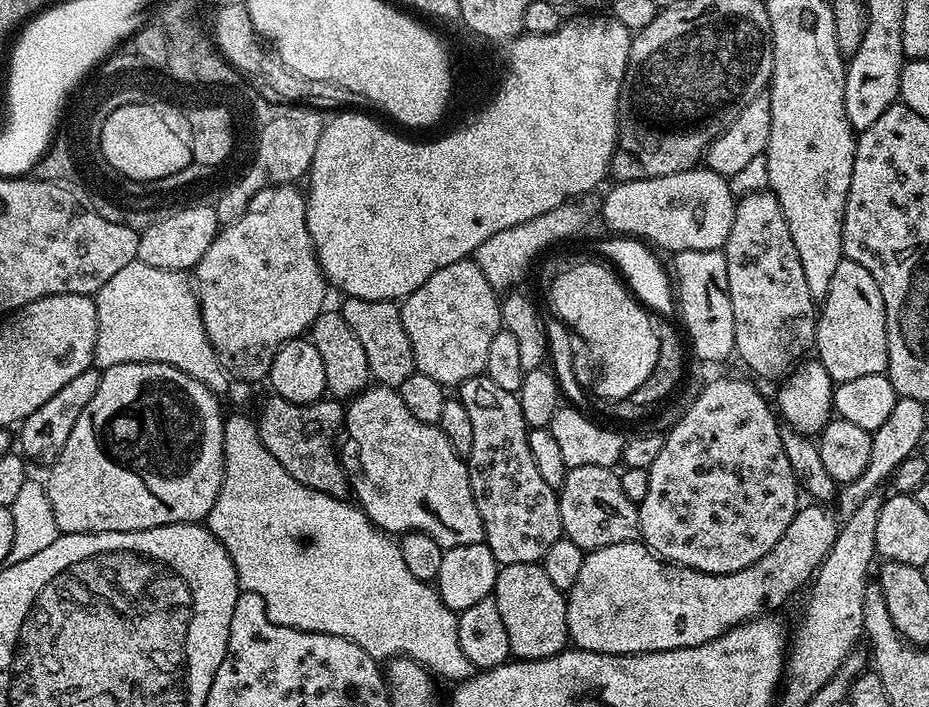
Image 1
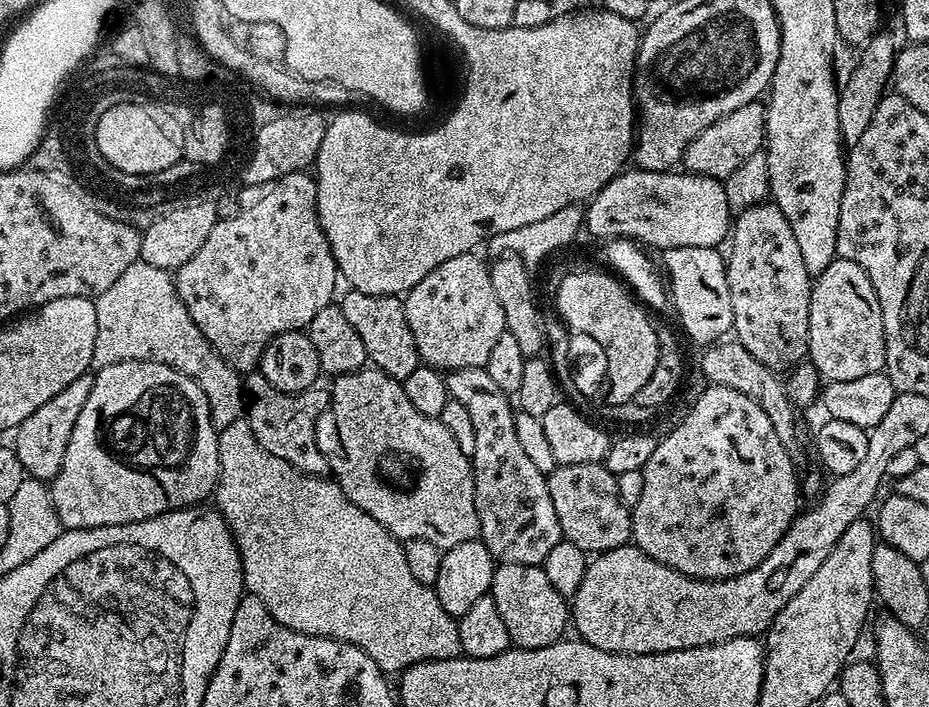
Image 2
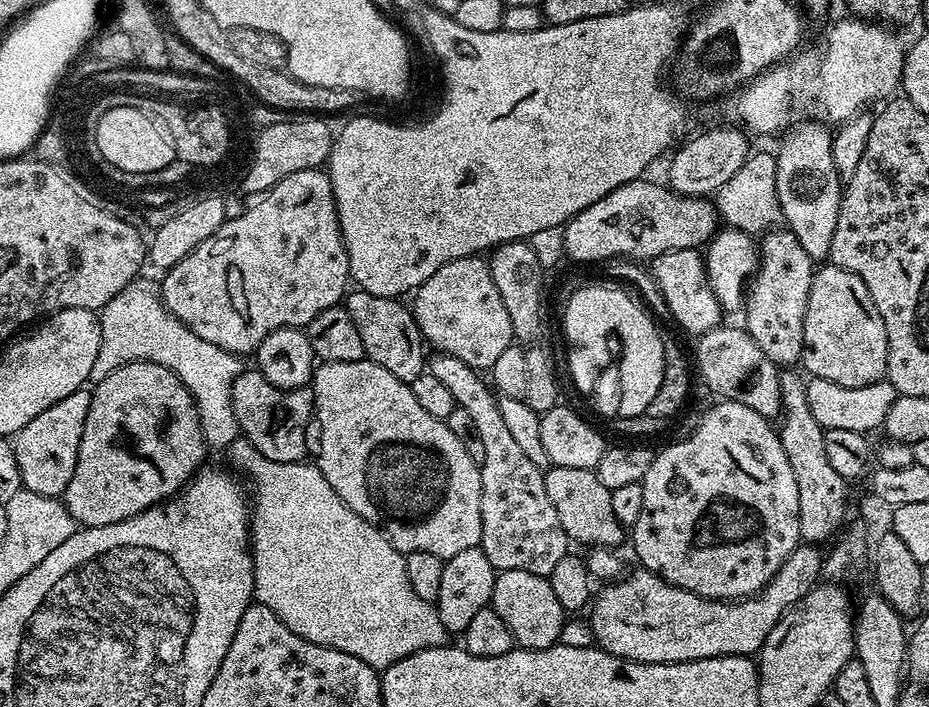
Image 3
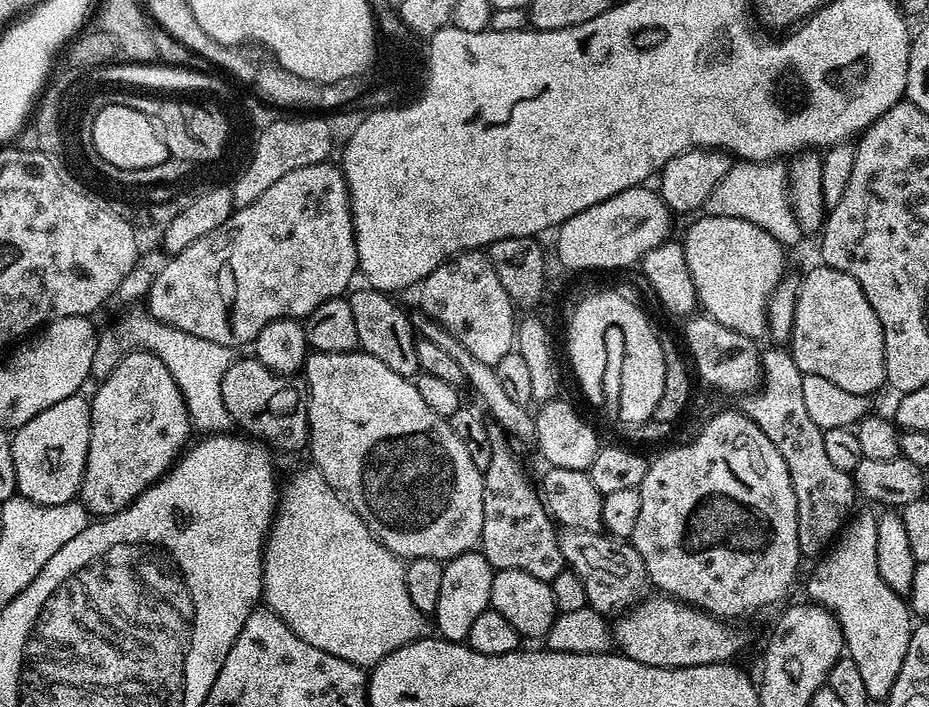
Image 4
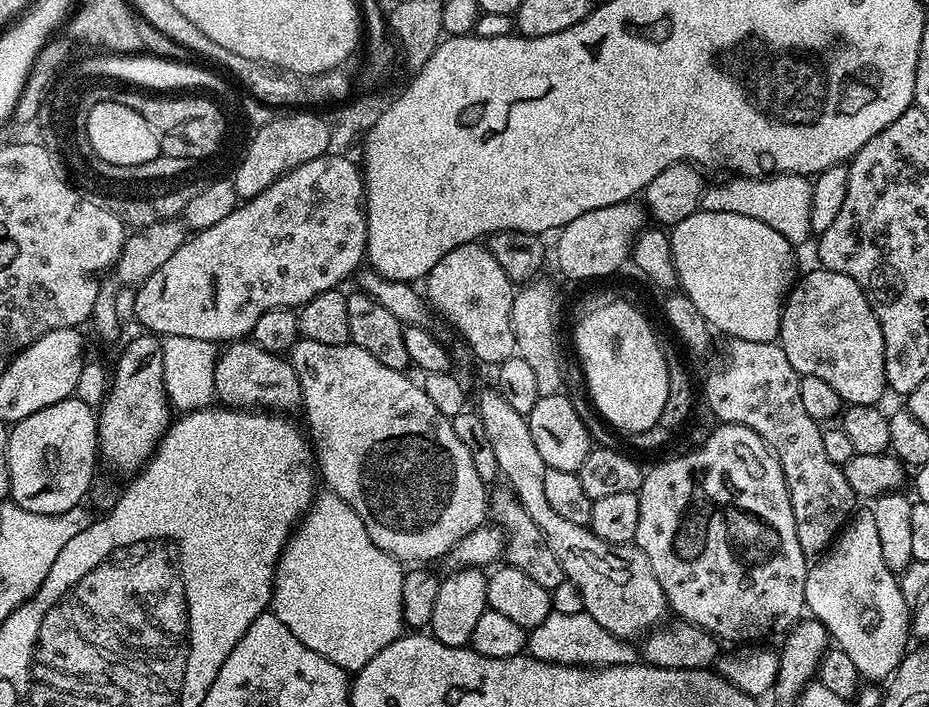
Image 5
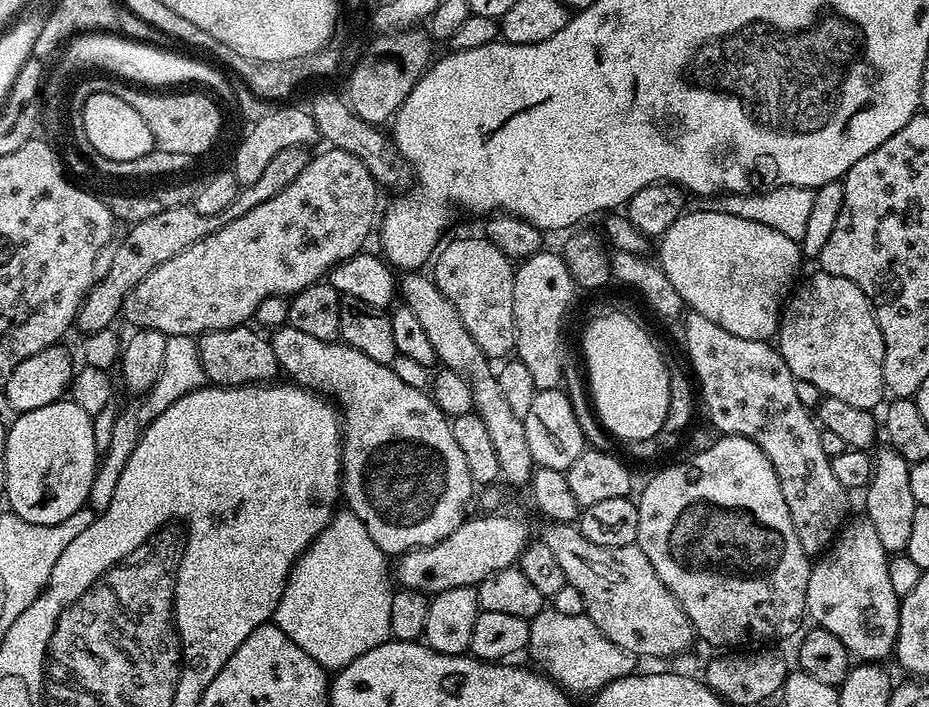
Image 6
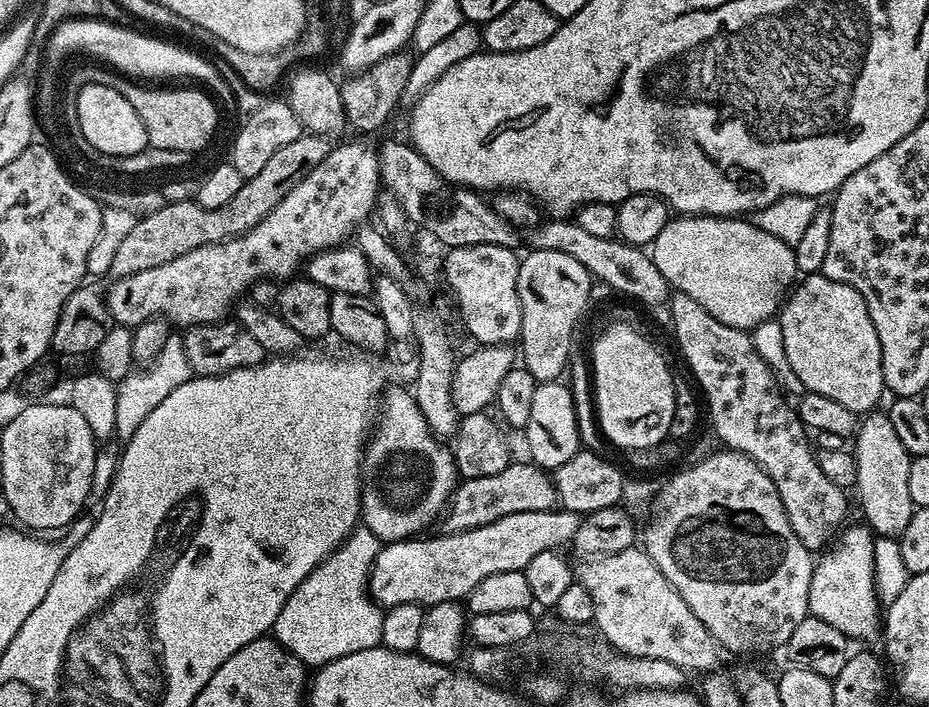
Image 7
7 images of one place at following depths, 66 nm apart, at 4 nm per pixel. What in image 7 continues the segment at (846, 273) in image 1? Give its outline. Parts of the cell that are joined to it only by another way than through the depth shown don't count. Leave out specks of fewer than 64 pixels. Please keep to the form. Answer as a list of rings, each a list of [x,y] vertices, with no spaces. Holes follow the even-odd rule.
[[[808,274],[803,277],[791,289],[790,295],[783,301],[778,312],[778,319],[782,326],[782,342],[786,345],[786,358],[788,359],[788,372],[801,380],[807,391],[814,394],[822,394],[825,398],[834,398],[834,402],[839,402],[841,406],[846,406],[846,410],[857,414],[867,414],[877,407],[880,395],[885,395],[884,375],[882,374],[882,346],[878,342],[878,330],[874,330],[874,322],[870,322],[870,310],[866,310],[866,302],[854,286],[846,286],[846,282],[834,282],[834,278],[826,278],[822,274]]]

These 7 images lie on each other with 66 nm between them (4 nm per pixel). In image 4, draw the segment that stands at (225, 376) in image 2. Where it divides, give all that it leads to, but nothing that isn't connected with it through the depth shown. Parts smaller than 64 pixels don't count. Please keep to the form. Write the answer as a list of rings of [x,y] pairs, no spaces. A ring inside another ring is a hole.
[[[147,311],[128,312],[113,328],[108,328],[105,332],[103,329],[99,333],[94,350],[92,376],[109,376],[124,356],[138,351],[153,352],[158,358],[162,358],[162,362],[166,362],[166,370],[170,370],[174,382],[178,382],[178,390],[182,390],[188,418],[197,433],[224,434],[233,427],[226,402],[222,402],[222,378],[232,365],[233,348],[222,346],[218,342],[206,342],[206,338],[198,338],[194,334],[186,334],[174,326],[162,323]]]

